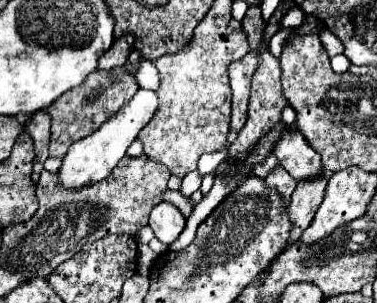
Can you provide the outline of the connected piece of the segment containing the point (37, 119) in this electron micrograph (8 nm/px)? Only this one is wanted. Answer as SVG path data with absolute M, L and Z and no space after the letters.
M45 111L33 113L25 127L29 129L29 133L31 133L33 141L35 141L35 159L33 159L33 175L31 175L31 181L37 183L37 181L39 181L39 173L41 173L41 169L43 169L43 163L45 163L45 159L49 157L49 155L47 155L47 147L49 147L51 117L49 117Z

